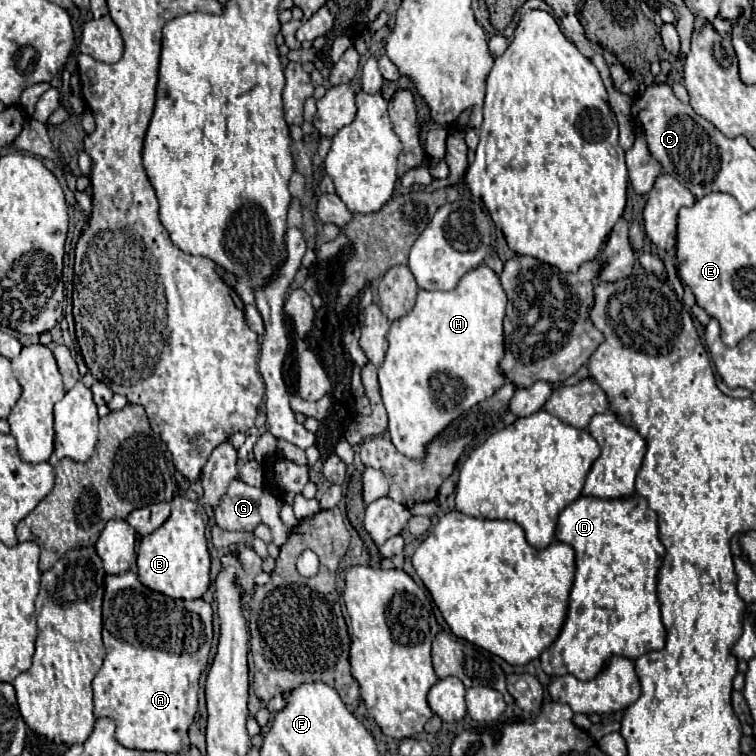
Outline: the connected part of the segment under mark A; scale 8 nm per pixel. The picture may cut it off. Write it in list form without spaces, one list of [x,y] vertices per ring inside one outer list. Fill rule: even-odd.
[[[128,570],[116,576],[106,576],[106,594],[104,594],[104,608],[102,608],[102,618],[104,618],[104,630],[102,630],[102,638],[104,638],[104,648],[106,648],[106,658],[104,664],[100,668],[100,672],[96,674],[92,688],[94,688],[94,716],[102,718],[108,716],[116,722],[116,740],[126,746],[126,748],[136,748],[136,750],[158,750],[164,754],[174,754],[182,748],[182,740],[188,734],[190,724],[194,722],[194,714],[198,708],[198,678],[202,674],[202,670],[208,664],[208,656],[210,656],[210,648],[212,648],[212,608],[208,602],[200,600],[174,600],[168,598],[160,592],[154,592],[150,588],[146,588],[140,580],[138,574]]]

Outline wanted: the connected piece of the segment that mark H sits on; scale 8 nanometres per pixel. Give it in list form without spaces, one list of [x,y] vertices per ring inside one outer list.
[[[482,264],[464,274],[452,292],[420,290],[416,306],[404,318],[392,322],[386,358],[378,368],[378,380],[382,400],[388,410],[390,440],[398,452],[420,460],[428,440],[440,434],[452,420],[456,420],[456,416],[490,398],[502,384],[506,384],[506,378],[498,370],[498,362],[504,356],[502,320],[506,314],[506,302],[508,300],[498,276]]]

